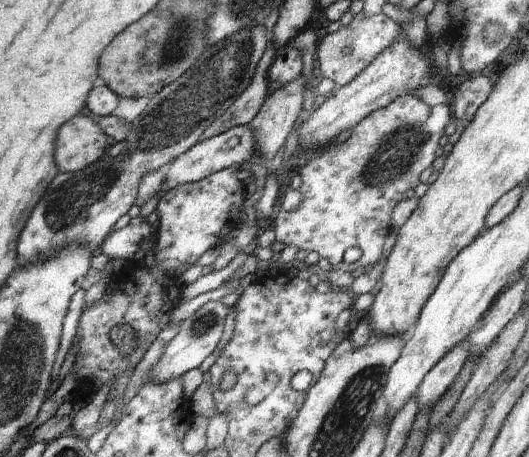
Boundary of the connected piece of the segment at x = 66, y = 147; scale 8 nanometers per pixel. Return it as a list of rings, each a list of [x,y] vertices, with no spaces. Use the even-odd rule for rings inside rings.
[[[76,115],[66,121],[54,143],[54,159],[58,169],[77,172],[106,157],[111,139],[90,117]]]

